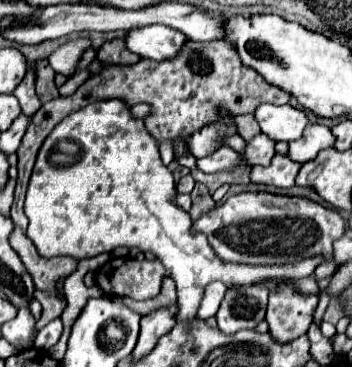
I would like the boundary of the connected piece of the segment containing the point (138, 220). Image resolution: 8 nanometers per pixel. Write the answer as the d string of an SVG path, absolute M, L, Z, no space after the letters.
M95 101L59 121L59 125L55 125L55 129L49 133L47 141L43 141L27 185L25 215L29 219L29 227L25 235L33 241L41 257L65 255L81 261L99 253L111 253L115 247L137 247L141 251L151 251L163 261L177 283L177 321L189 321L195 317L203 289L211 281L223 281L225 285L253 285L261 281L301 279L309 277L323 263L323 257L301 259L285 265L245 265L221 261L201 233L191 233L191 217L171 203L173 195L173 175L161 163L159 145L147 133L143 121L133 119L123 101Z

